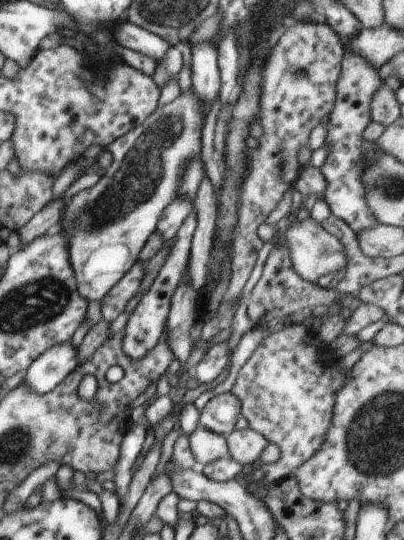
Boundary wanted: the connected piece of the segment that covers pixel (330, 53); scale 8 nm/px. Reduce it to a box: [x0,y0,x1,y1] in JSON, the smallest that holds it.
[199,20,344,342]

